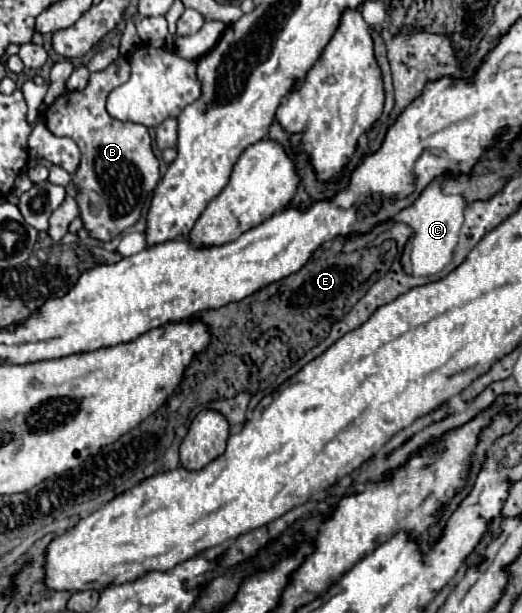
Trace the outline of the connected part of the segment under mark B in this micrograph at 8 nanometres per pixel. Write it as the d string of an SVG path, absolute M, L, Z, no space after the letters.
M120 56L106 70L90 74L90 82L82 92L76 90L62 94L44 112L48 130L56 136L72 138L82 152L80 166L72 178L78 190L76 202L84 228L92 238L102 242L120 236L126 228L138 222L142 208L160 178L148 128L142 124L120 122L106 112L106 98L110 90L118 88L128 78L130 64L124 56Z

